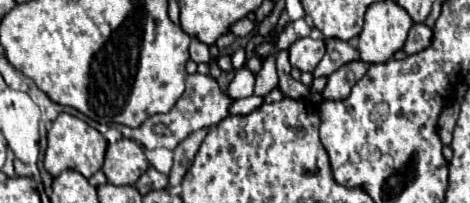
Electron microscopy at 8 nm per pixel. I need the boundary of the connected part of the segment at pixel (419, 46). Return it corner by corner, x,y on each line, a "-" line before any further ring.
414,24
412,30
408,32
408,40
404,44
404,52
406,54
416,54
416,52
424,50
430,40
432,40
432,30
428,26
424,26
424,24

